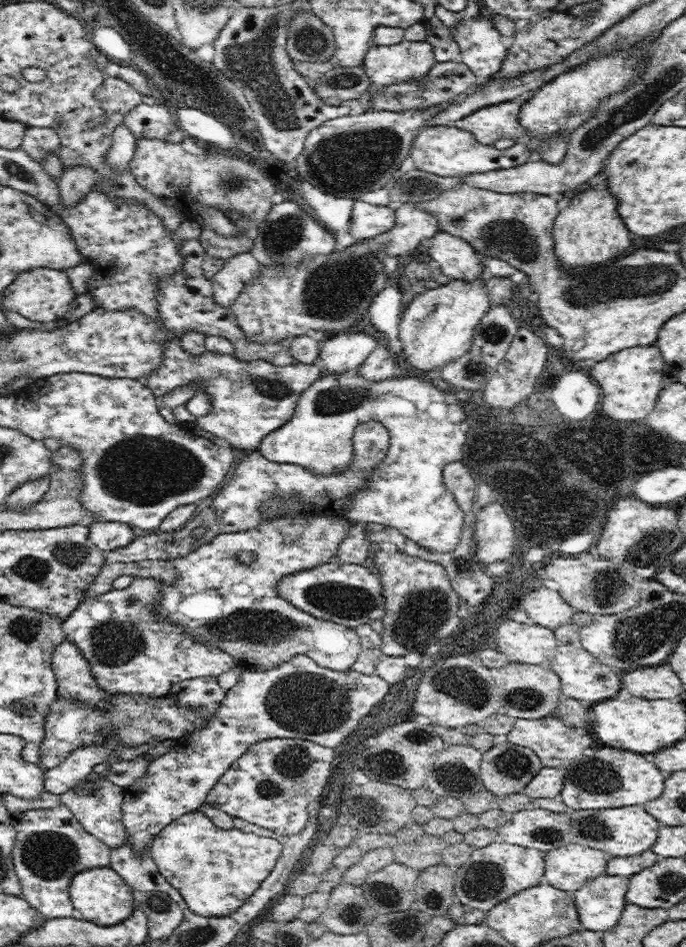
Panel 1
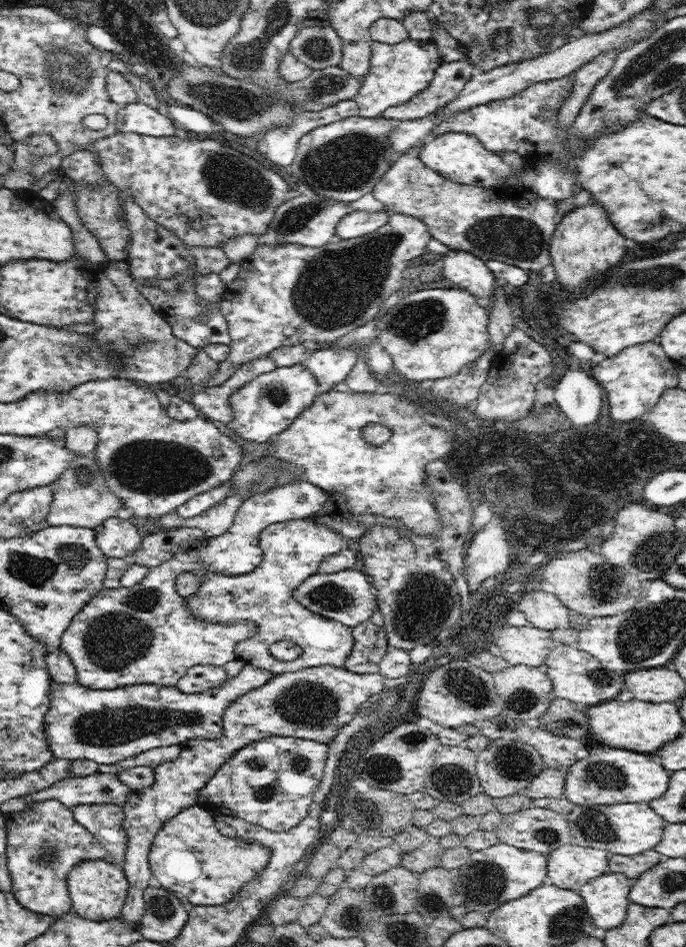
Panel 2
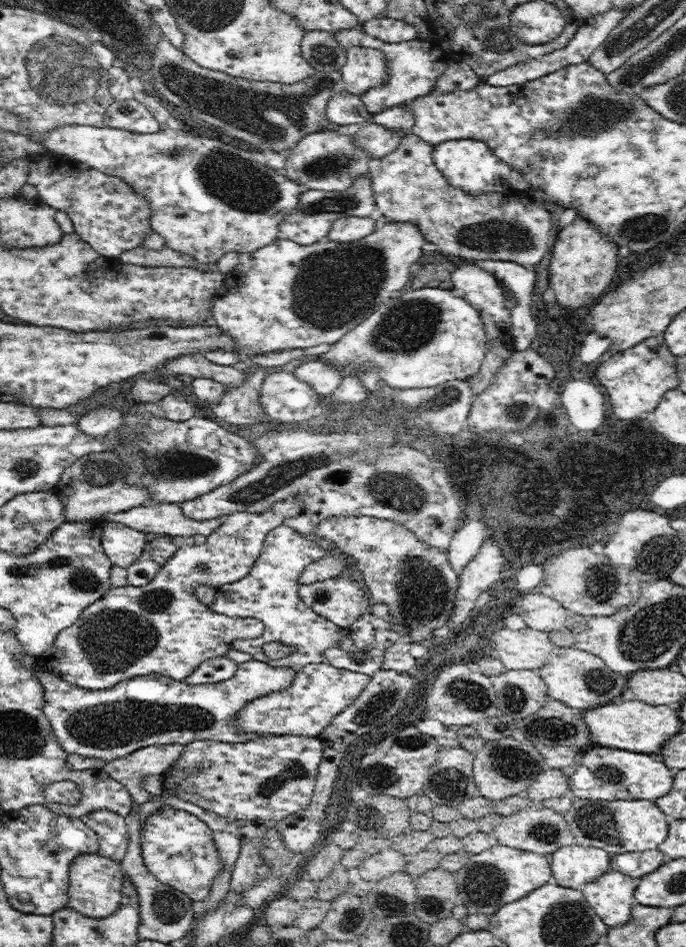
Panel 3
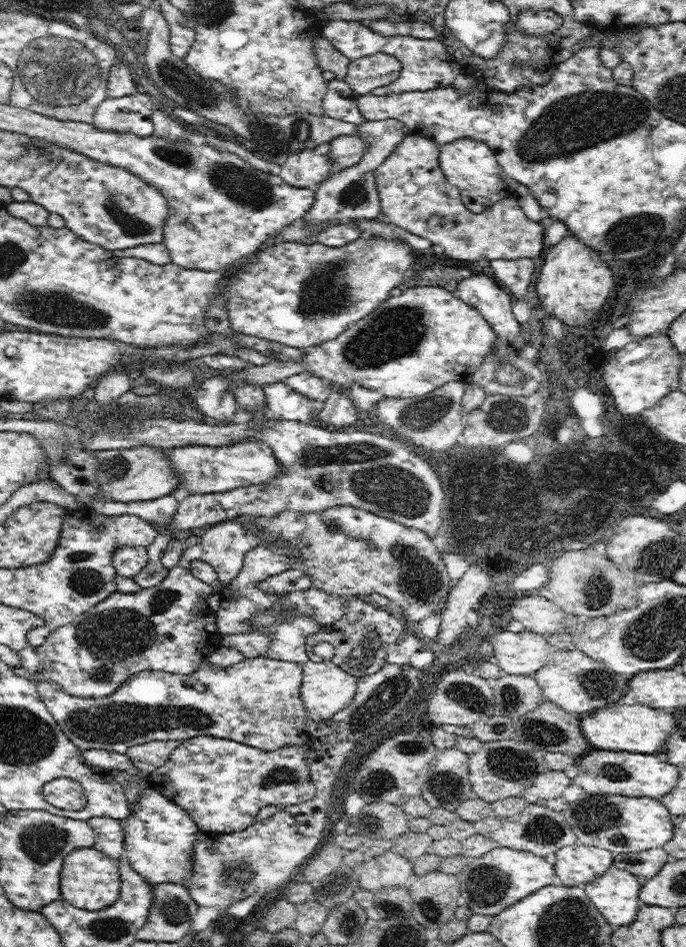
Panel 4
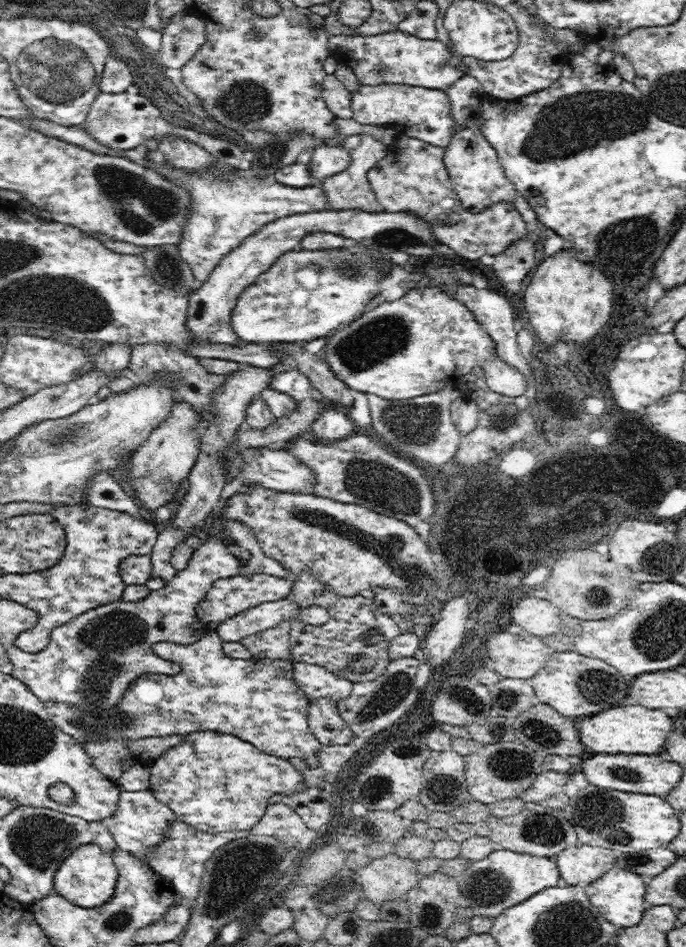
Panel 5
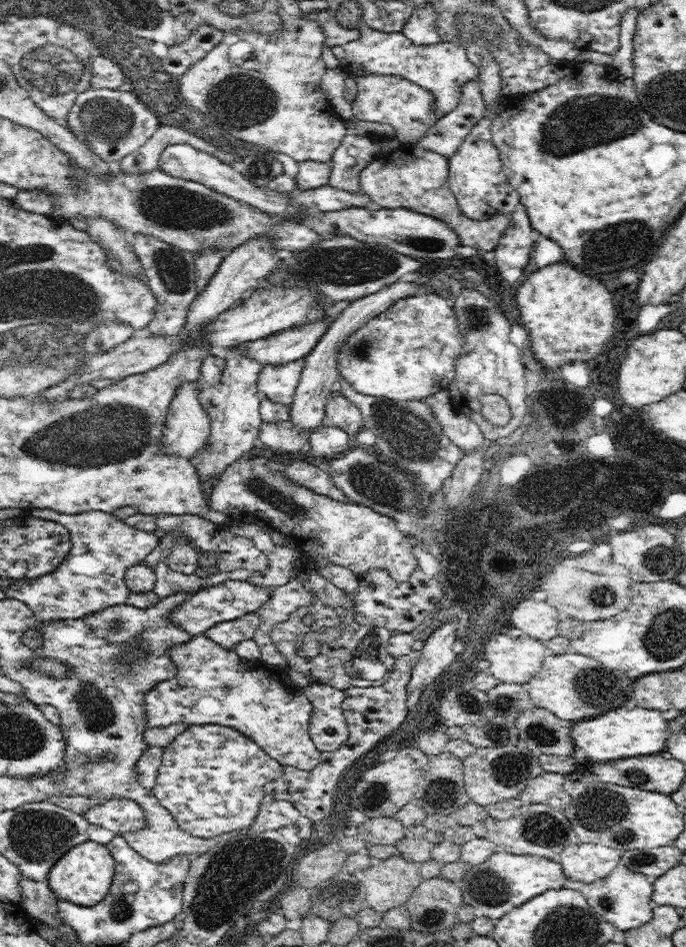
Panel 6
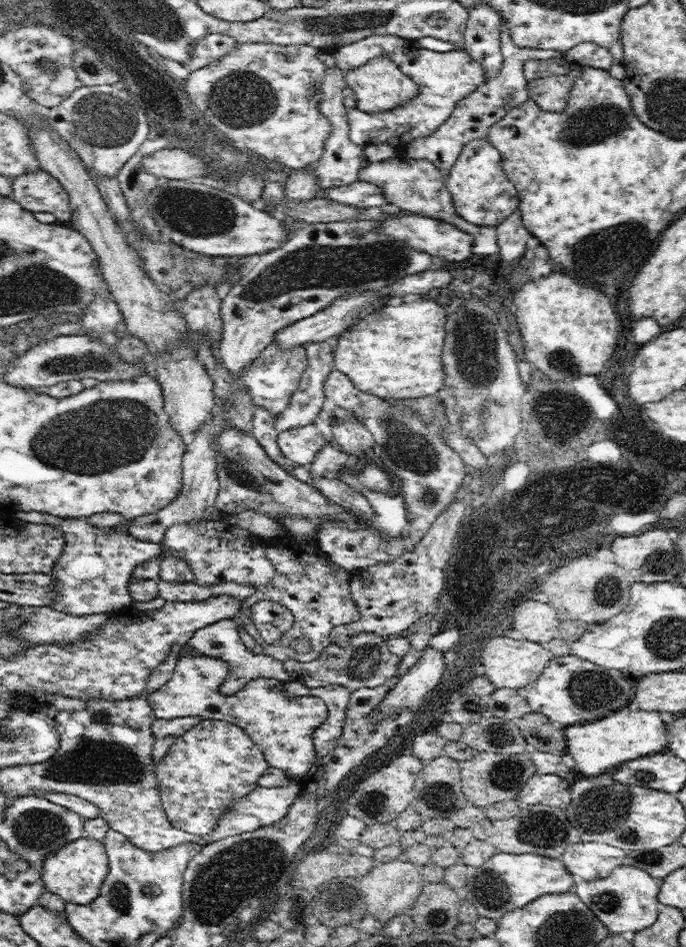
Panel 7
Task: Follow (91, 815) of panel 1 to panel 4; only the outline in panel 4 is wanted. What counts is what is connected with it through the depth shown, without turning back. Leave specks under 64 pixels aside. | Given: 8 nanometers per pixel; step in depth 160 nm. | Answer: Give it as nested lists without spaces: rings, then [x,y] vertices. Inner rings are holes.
[[[92,817],[87,824],[95,833],[94,849],[111,857],[118,859],[125,853],[125,829],[123,820],[112,817]]]

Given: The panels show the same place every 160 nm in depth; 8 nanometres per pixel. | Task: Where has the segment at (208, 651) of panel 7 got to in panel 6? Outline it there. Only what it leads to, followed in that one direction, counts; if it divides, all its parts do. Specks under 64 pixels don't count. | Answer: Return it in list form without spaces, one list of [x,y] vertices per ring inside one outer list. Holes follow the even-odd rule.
[[[256,611],[240,618],[220,622],[205,632],[216,644],[234,651],[233,648],[242,643],[250,643],[260,624],[260,615]]]

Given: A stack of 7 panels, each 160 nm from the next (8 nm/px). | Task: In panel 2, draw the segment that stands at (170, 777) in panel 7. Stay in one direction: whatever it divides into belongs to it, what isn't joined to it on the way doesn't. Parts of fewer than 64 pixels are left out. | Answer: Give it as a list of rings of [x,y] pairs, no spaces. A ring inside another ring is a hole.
[[[269,736],[246,744],[224,762],[198,794],[198,805],[273,832],[289,832],[306,818],[324,776],[328,745],[289,736]]]

